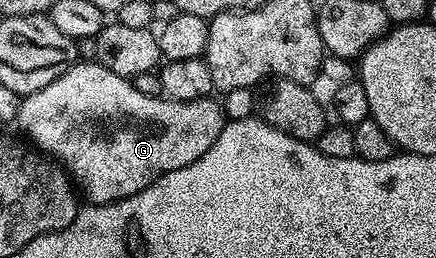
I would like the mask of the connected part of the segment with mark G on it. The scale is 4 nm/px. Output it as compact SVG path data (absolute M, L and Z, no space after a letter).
M79 60L75 62L74 66L68 72L64 72L64 76L52 80L52 84L48 84L44 88L40 88L36 92L32 92L22 98L22 107L18 113L17 125L19 127L22 126L23 132L31 138L29 141L43 155L49 156L53 161L61 165L62 169L76 183L81 197L87 203L103 206L109 202L118 202L121 198L127 198L144 188L148 188L148 184L152 184L161 174L167 174L176 168L184 168L184 164L192 164L196 160L200 160L200 156L204 156L204 152L208 152L208 148L212 148L212 144L216 144L216 136L220 136L224 125L222 110L214 101L213 97L209 97L192 100L191 102L172 102L165 96L160 98L144 96L144 92L136 92L131 79L116 76L116 72L108 72L108 68L104 68L96 60Z

